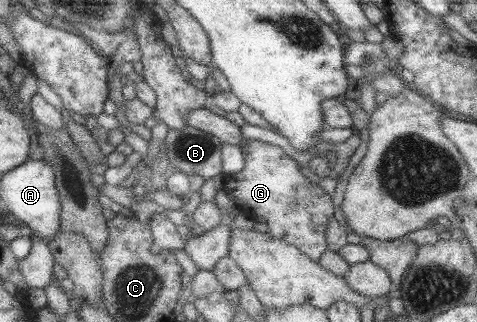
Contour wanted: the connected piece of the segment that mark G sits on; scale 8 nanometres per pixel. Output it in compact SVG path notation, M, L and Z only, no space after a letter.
M254 139L242 140L239 148L244 159L244 167L240 169L240 173L224 176L222 189L236 198L236 204L240 206L241 213L250 217L262 217L268 226L267 235L270 235L272 239L294 245L300 252L312 258L312 261L318 262L320 254L327 249L325 232L328 220L334 213L332 199L311 181L309 173L298 167L294 158L284 154L282 148Z

